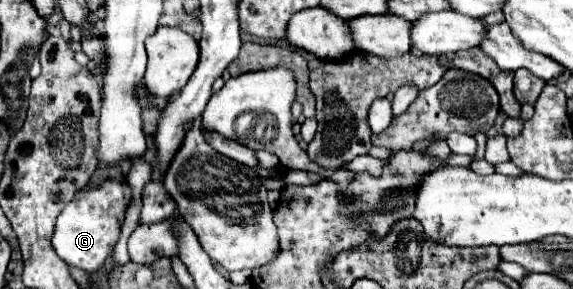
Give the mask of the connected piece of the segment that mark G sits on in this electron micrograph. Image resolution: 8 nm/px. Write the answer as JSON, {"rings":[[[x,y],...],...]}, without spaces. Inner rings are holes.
{"rings":[[[106,180],[100,188],[80,192],[56,220],[56,230],[52,234],[52,248],[56,250],[56,254],[64,262],[82,268],[84,272],[96,272],[98,268],[102,268],[120,236],[120,220],[130,204],[130,198],[130,188],[116,180]]]}

